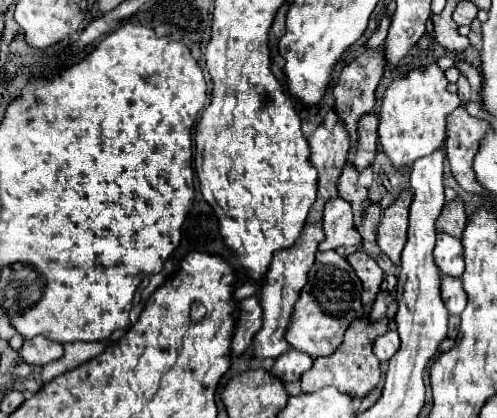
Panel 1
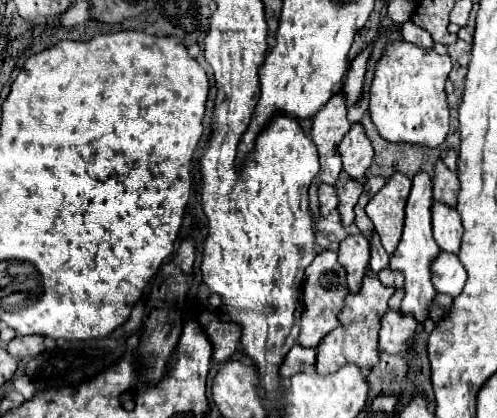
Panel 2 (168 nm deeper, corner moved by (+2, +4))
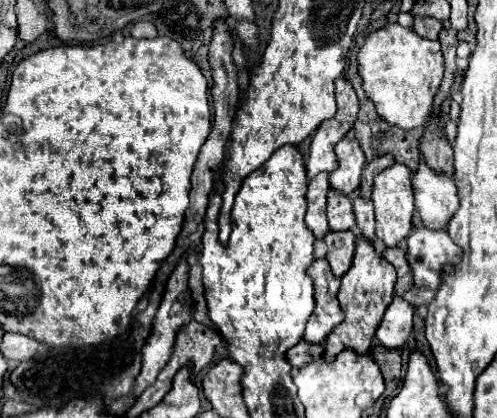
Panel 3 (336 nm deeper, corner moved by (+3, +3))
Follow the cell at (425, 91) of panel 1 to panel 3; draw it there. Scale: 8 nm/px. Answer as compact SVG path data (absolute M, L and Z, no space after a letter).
M398 23L386 25L368 35L358 53L358 69L368 99L376 105L380 119L400 129L426 129L436 115L434 97L444 77L444 59L438 41L418 37Z

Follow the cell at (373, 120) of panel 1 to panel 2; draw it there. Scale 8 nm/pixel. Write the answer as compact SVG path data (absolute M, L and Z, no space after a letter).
M353 124L351 130L339 144L339 154L343 158L343 170L353 180L361 180L367 176L367 170L373 160L373 146L365 136L361 124Z

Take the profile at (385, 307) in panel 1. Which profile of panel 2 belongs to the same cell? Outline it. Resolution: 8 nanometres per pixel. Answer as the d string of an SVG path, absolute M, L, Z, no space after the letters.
M387 266L387 268L383 268L383 270L379 272L379 280L381 280L381 282L385 282L387 286L393 286L396 290L404 286L403 274L401 274L401 272L397 272L397 270L391 270L389 266Z

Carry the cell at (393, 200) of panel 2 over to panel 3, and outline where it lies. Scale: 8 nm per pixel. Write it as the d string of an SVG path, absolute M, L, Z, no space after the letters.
M394 163L392 167L384 169L374 177L374 215L376 215L376 237L386 243L386 247L398 247L408 233L412 231L412 215L414 215L414 201L412 201L412 179L410 169L406 165Z

